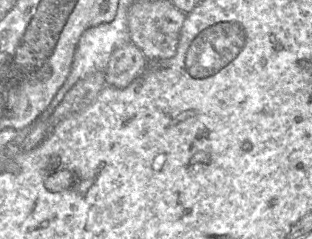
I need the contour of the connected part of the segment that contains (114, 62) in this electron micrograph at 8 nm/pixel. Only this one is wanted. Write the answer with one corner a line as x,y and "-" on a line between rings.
132,42
117,48
110,56
106,73
106,85
126,88
145,69
148,59

